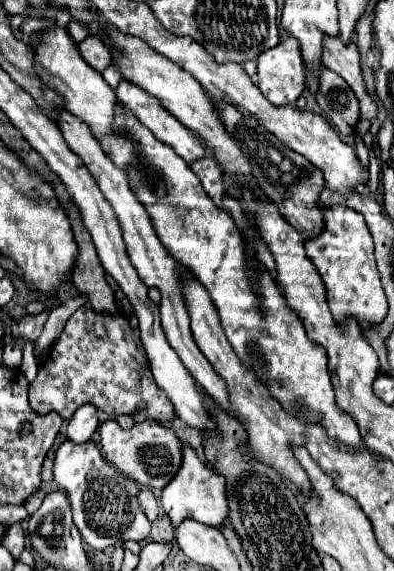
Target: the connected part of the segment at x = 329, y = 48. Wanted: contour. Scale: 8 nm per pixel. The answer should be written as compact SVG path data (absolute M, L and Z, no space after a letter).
M327 37L323 43L323 65L331 71L335 71L337 75L341 75L349 87L353 89L353 93L359 99L361 105L361 119L375 119L377 117L377 105L373 103L373 99L367 93L365 81L363 81L363 73L361 73L361 55L355 43L345 45L339 37Z

